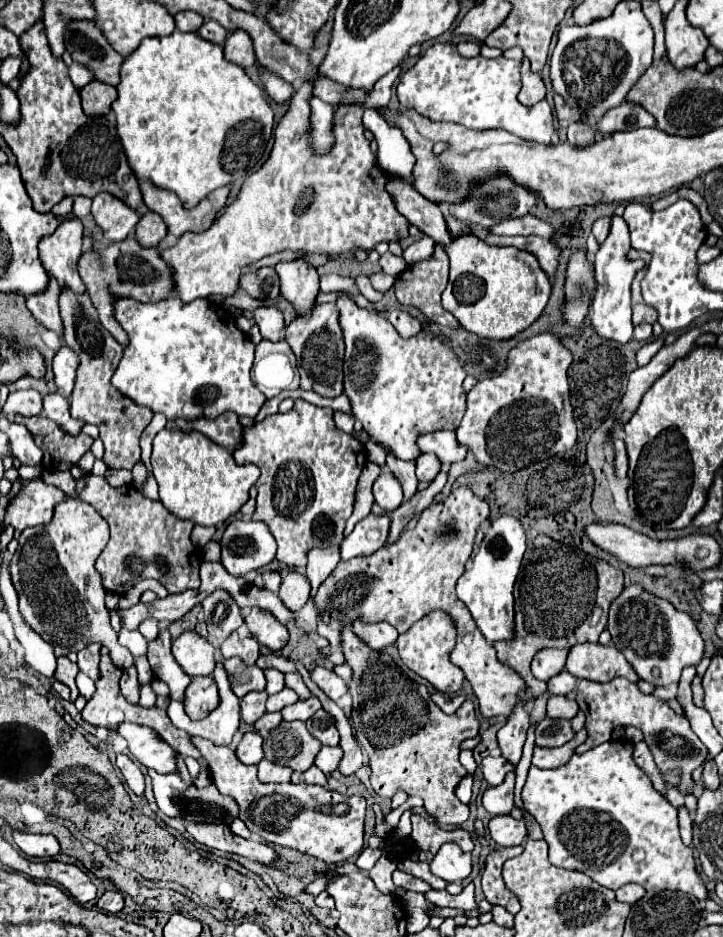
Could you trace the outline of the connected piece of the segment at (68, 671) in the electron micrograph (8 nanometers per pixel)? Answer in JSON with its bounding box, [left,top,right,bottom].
[55,658,79,700]

